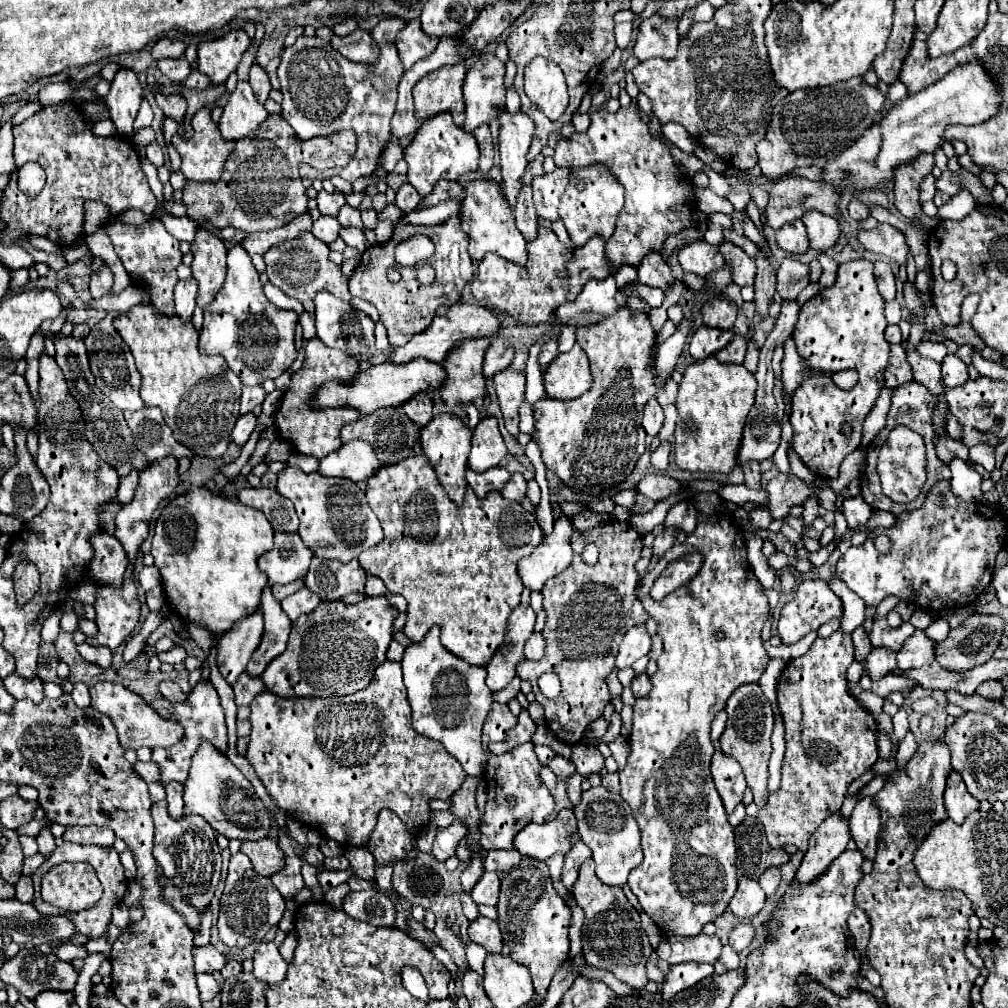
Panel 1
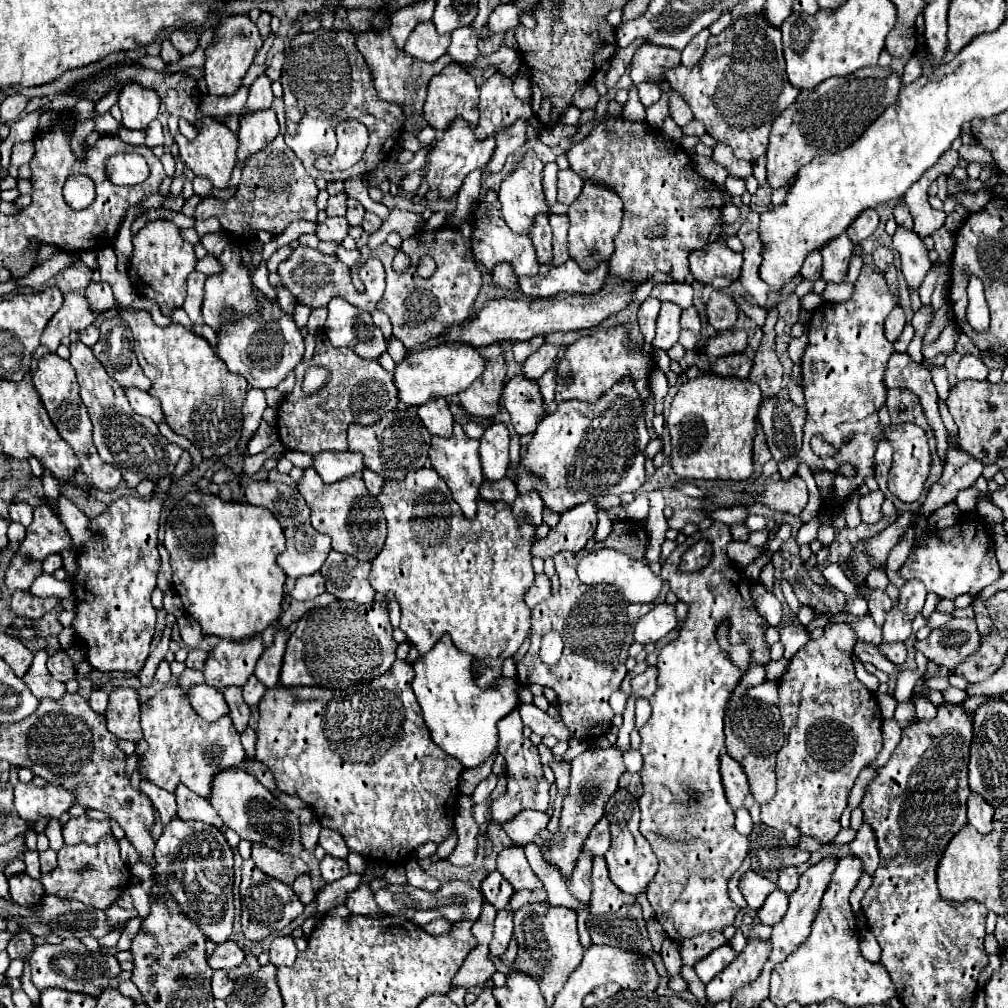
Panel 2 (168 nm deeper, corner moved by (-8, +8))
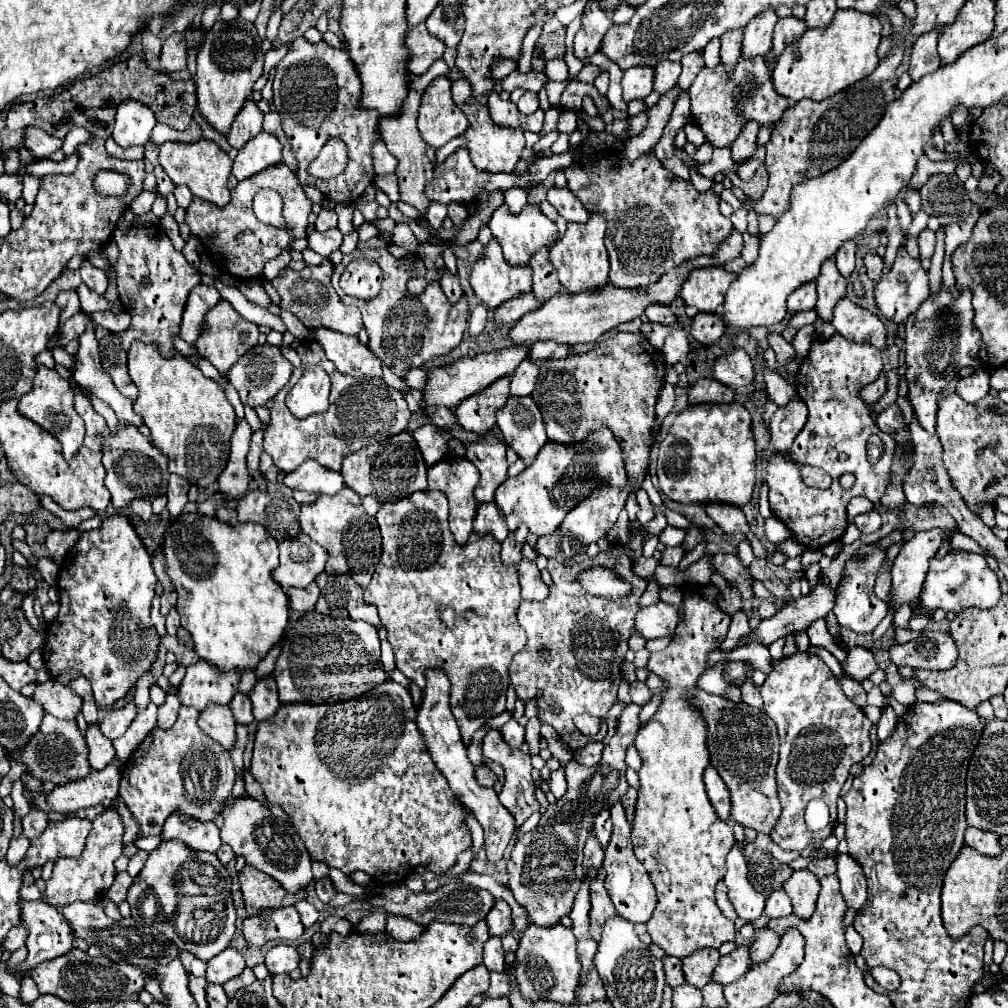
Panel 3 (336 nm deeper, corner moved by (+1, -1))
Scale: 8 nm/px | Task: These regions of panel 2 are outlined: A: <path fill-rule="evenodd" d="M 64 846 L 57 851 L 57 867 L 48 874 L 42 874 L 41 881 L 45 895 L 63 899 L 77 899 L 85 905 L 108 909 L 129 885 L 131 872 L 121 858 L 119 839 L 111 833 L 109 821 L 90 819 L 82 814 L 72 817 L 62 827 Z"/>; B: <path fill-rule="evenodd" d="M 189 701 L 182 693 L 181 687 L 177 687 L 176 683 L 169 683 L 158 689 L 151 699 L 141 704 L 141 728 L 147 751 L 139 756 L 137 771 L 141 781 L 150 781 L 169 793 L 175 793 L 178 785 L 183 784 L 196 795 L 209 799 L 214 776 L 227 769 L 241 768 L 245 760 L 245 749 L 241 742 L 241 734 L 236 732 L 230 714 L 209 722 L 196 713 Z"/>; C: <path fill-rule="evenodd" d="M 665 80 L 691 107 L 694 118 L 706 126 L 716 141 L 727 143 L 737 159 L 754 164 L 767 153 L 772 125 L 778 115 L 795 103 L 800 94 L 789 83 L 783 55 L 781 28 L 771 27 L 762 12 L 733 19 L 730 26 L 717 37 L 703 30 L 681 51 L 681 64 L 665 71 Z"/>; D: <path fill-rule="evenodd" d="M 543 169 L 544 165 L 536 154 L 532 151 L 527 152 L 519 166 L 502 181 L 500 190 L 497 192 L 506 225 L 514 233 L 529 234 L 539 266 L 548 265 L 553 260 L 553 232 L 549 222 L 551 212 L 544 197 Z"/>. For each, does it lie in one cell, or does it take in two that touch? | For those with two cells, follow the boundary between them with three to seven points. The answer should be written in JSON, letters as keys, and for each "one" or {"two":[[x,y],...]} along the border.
{"A":{"two":[[110,833],[107,833],[92,844],[87,842],[64,844]]},"B":"one","C":{"two":[[710,35],[703,55],[693,66],[689,67],[680,64]]},"D":{"two":[[548,216],[546,214],[538,214],[533,220],[529,233]]}}

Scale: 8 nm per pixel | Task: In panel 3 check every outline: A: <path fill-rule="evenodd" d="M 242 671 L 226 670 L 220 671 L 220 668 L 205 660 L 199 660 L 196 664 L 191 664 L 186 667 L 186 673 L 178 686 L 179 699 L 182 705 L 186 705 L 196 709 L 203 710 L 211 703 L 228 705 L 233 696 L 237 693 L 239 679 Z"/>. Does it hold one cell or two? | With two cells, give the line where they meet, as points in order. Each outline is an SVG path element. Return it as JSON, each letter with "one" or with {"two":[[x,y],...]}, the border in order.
{"A":"one"}

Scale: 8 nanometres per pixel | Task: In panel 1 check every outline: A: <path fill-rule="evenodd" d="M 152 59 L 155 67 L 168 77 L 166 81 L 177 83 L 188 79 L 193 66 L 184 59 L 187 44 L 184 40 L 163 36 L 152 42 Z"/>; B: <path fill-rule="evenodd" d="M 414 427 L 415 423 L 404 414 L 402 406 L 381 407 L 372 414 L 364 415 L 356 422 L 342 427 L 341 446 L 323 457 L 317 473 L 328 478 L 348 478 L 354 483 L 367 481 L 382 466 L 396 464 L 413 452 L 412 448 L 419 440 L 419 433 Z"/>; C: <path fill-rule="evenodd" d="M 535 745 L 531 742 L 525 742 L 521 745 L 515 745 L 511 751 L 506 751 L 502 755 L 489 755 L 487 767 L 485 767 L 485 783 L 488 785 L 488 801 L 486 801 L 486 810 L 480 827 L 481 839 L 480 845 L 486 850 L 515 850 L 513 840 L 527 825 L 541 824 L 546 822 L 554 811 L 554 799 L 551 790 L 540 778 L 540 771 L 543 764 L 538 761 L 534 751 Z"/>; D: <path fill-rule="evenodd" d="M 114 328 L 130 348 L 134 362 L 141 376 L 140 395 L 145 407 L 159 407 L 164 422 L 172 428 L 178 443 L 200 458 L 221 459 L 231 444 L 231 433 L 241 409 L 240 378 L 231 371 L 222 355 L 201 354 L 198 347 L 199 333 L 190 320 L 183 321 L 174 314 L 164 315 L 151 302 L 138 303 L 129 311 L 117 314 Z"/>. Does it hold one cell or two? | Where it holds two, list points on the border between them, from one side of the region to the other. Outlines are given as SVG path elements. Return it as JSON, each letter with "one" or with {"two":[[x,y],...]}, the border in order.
{"A":{"two":[[183,58],[161,58],[155,64]]},"B":{"two":[[341,444],[356,438],[363,439],[375,450],[376,455],[384,465]]},"C":"one","D":"one"}

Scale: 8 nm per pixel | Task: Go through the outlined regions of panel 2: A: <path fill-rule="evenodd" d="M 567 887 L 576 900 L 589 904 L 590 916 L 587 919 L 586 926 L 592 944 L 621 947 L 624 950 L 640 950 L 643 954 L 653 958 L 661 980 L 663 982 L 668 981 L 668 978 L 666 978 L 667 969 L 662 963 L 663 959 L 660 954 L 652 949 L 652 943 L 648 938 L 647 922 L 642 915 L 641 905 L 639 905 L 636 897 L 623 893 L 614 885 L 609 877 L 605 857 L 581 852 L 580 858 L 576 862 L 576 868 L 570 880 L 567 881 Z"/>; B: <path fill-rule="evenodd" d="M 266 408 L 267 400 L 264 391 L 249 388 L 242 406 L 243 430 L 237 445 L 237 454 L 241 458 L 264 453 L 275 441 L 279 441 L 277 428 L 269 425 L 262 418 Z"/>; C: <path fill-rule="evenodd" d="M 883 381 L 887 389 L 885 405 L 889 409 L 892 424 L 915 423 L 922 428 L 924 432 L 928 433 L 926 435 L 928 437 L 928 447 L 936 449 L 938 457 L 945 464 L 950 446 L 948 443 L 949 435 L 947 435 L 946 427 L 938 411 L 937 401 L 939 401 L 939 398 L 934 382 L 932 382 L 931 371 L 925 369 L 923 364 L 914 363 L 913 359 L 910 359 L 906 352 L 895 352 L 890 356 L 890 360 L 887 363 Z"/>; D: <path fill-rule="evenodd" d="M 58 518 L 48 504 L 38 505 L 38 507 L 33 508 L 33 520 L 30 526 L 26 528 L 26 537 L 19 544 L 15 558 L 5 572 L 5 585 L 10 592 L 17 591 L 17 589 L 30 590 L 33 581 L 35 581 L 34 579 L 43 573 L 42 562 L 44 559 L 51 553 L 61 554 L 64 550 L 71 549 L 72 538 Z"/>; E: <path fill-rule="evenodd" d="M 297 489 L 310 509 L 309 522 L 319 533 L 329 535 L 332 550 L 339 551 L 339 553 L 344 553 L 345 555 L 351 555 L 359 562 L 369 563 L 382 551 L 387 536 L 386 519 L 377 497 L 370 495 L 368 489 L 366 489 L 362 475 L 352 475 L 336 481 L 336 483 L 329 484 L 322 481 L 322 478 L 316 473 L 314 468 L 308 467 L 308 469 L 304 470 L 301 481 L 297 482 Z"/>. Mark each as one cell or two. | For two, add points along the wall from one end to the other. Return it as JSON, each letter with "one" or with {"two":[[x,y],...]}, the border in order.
{"A":{"two":[[593,856],[590,871],[591,891],[589,903]]},"B":{"two":[[263,420],[257,426],[257,431],[247,442],[247,454]]},"C":{"two":[[887,390],[904,388],[916,396],[925,421],[931,428],[936,448]]},"D":"one","E":"one"}

